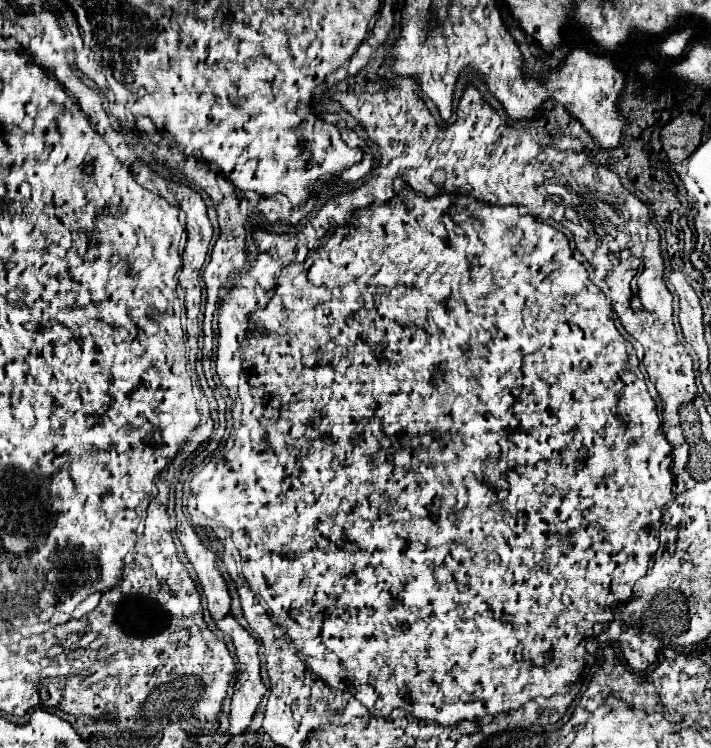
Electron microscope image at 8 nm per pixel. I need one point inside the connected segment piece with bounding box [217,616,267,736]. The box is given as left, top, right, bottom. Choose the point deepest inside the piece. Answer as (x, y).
(249, 690)

